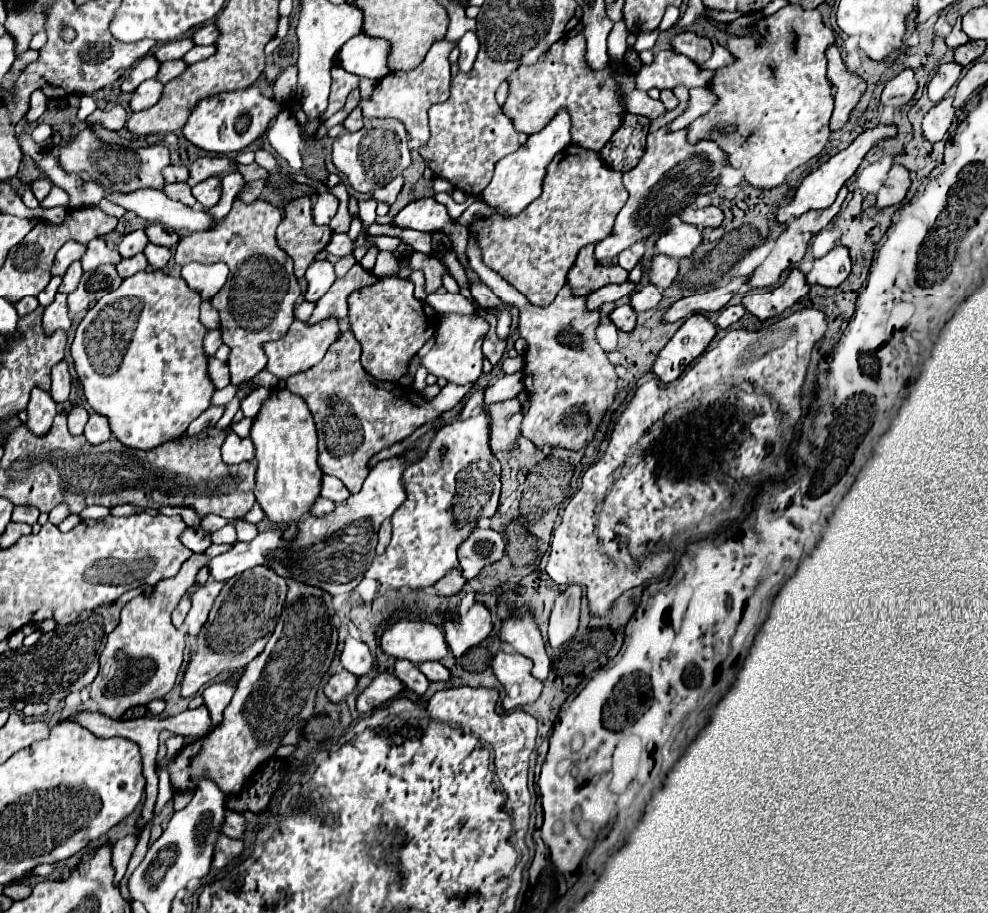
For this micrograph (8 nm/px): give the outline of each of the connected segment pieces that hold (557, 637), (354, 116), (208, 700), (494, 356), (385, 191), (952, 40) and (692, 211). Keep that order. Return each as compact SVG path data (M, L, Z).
M568 585L556 597L548 621L548 643L554 649L576 633L578 617L580 617L580 597L582 597L582 589L578 585Z
M356 107L344 121L342 125L346 127L346 131L360 131L360 127L364 125L364 119L362 119L362 113L360 113L360 107Z
M224 681L224 683L212 683L212 685L208 685L204 689L204 693L202 693L204 705L206 705L206 709L210 713L210 721L212 721L210 731L216 729L222 723L222 713L226 709L226 705L230 703L234 691L236 691L236 685L228 683L228 681Z
M479 308L476 309L474 314L482 315L490 325L486 339L484 339L482 344L482 351L485 354L484 356L495 366L502 360L503 353L506 350L506 340L501 340L496 335L497 318L495 315L488 314Z
M396 175L388 185L376 189L376 191L372 193L372 197L374 197L376 201L386 201L386 203L392 205L392 203L396 201L396 197L398 197L402 185L404 185L404 177L402 177L402 175Z
M960 19L954 23L952 31L944 37L944 41L946 41L946 45L948 45L950 49L956 49L956 47L960 47L960 45L968 43L968 37L966 37L966 33L964 33L964 31L962 31L962 27L960 27Z
M688 205L680 215L678 215L684 223L696 225L698 229L706 229L706 227L720 227L724 213L710 205L710 207L696 207L696 205Z

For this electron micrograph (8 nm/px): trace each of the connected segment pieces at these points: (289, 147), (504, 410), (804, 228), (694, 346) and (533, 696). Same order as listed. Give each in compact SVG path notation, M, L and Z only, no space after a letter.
M282 111L266 131L266 139L270 147L278 157L282 157L288 163L292 171L300 171L302 167L300 150L304 146L304 141L298 129L300 123L296 121L296 117L290 111Z
M518 399L482 405L482 411L486 411L490 417L490 449L506 451L516 447L514 441L520 435L522 421L522 407Z
M842 187L840 193L838 193L838 197L836 197L836 201L834 201L830 207L820 209L820 211L806 213L804 217L798 217L796 221L788 223L786 231L776 239L776 245L774 245L774 249L768 253L768 257L764 259L764 263L762 263L760 267L756 267L756 269L752 271L752 275L748 277L748 285L750 285L752 289L758 289L758 287L770 287L770 285L774 285L774 283L778 281L778 277L782 275L784 269L788 269L788 267L792 267L794 263L798 263L798 261L804 257L804 253L806 253L808 241L810 241L818 231L822 231L822 229L836 217L836 213L838 213L840 207L842 207L842 201L846 199L846 193L848 193L848 189Z
M690 315L684 325L672 335L672 339L660 349L652 365L652 373L662 383L672 383L680 373L704 353L708 343L716 335L716 325L704 315Z
M500 649L492 657L490 667L506 691L502 699L504 711L512 711L526 703L534 703L540 697L542 681L536 681L532 677L532 661L528 661L528 657Z

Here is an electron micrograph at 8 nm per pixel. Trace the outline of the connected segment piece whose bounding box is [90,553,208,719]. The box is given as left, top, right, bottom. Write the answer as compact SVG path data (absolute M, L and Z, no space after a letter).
M204 553L192 555L176 577L158 581L150 595L138 595L122 609L120 625L108 635L100 655L100 671L90 683L90 699L98 705L100 713L118 719L126 709L162 699L174 687L182 665L186 637L172 625L170 613L180 597L194 585L194 577L204 565L208 565Z

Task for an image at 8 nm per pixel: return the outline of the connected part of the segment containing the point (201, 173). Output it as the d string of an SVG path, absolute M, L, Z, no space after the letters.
M200 157L200 159L196 159L196 161L188 167L190 177L188 177L186 183L192 187L192 185L196 185L196 183L208 179L208 177L222 177L222 175L226 175L228 171L232 171L230 163L232 163L232 161L226 159L226 157Z

